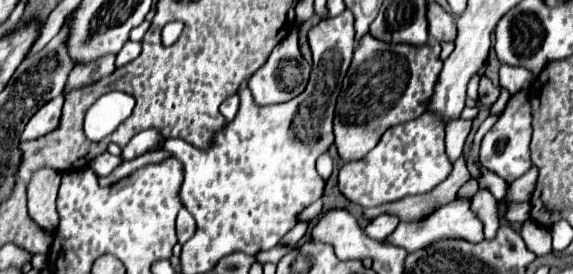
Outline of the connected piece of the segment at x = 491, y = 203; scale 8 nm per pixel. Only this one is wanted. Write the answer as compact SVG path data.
M479 189L471 201L471 209L483 222L485 239L493 239L499 228L498 210L494 196L486 189Z

